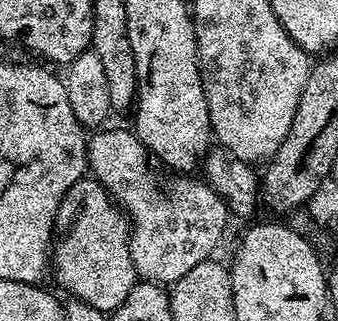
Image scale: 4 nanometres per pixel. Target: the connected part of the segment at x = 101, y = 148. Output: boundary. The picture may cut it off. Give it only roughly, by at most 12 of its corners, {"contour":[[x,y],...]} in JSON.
{"contour":[[130,128],[92,132],[90,176],[131,226],[138,276],[170,286],[214,254],[228,210],[187,179],[158,193]]}

